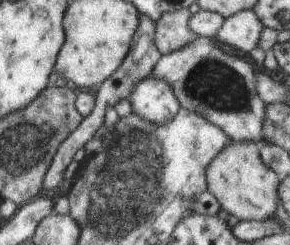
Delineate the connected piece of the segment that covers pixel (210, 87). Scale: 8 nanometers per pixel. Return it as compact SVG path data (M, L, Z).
M199 36L190 45L183 46L169 55L162 55L150 75L166 79L176 90L182 108L188 107L204 115L208 122L222 128L232 143L263 140L262 127L266 103L259 97L257 88L254 88L254 68L248 60L224 52L214 40Z

